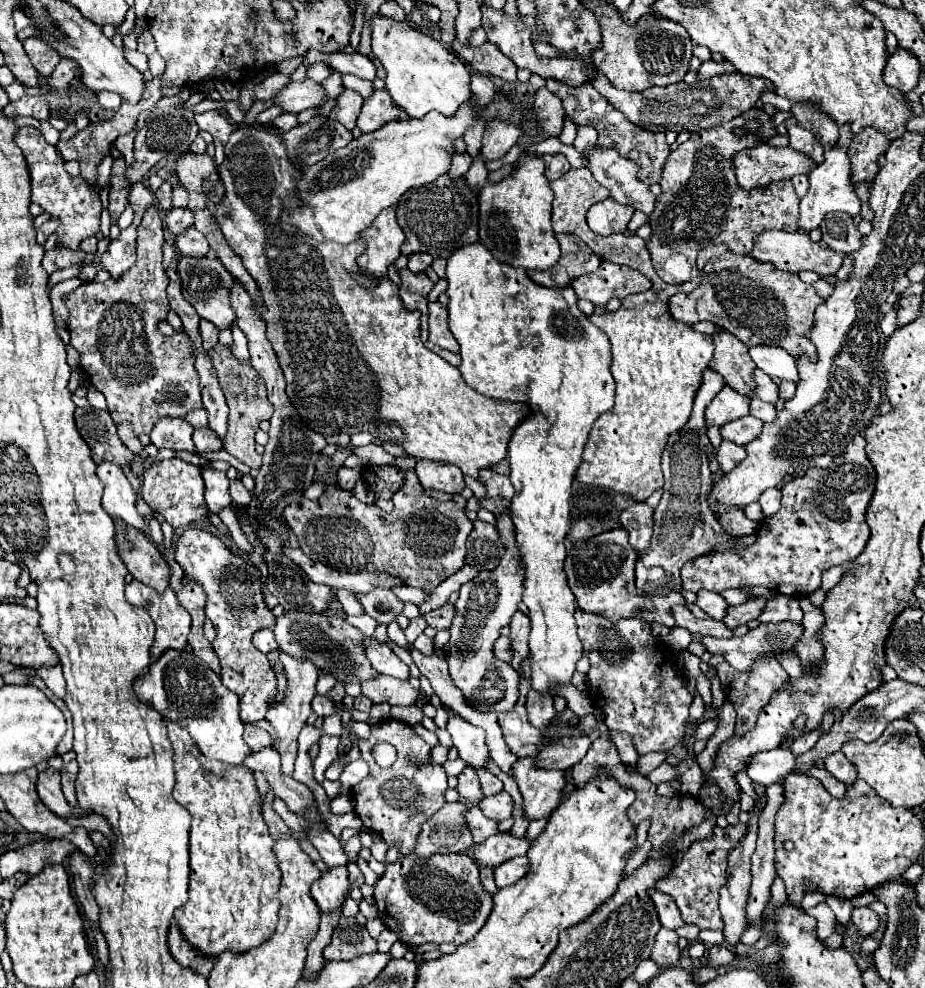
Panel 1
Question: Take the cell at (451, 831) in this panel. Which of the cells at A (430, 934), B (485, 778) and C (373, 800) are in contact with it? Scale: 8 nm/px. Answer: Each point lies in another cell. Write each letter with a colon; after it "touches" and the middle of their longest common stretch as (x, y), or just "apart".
A: touches (437, 854)
B: apart
C: touches (420, 827)

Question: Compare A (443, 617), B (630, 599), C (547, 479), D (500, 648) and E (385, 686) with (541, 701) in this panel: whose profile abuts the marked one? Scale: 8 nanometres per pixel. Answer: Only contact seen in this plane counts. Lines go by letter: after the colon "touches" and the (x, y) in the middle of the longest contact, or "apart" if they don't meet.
A: apart
B: apart
C: touches (542, 693)
D: apart
E: apart

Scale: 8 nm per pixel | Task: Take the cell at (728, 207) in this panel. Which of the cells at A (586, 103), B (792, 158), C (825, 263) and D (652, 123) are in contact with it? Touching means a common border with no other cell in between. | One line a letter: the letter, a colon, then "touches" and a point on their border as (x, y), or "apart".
A: touches (662, 166)
B: touches (735, 177)
C: touches (769, 229)
D: touches (722, 122)

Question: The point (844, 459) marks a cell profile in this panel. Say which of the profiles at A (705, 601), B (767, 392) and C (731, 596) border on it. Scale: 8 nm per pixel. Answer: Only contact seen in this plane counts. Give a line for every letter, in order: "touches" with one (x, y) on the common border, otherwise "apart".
A: touches (708, 590)
B: apart
C: touches (733, 588)

